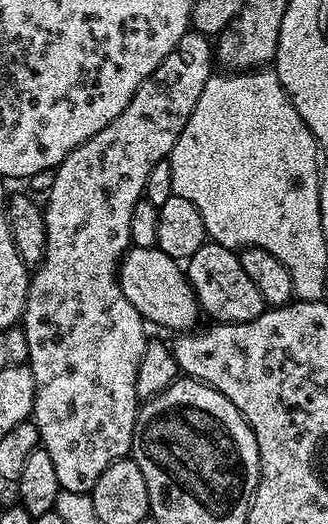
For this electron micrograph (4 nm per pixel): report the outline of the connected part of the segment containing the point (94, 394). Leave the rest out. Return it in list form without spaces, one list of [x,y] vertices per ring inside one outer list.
[[[193,28],[187,30],[184,36],[180,36],[180,44],[176,44],[176,48],[172,48],[172,52],[168,52],[168,56],[164,56],[164,60],[156,68],[156,72],[152,72],[152,76],[148,76],[148,80],[144,80],[144,84],[140,84],[140,88],[136,88],[132,100],[128,100],[128,108],[124,108],[124,112],[120,112],[120,116],[116,116],[116,120],[112,120],[112,124],[108,124],[108,128],[100,128],[100,132],[96,132],[96,136],[92,136],[84,144],[76,147],[52,174],[54,183],[50,186],[50,195],[47,196],[46,202],[44,201],[46,251],[44,260],[32,274],[26,297],[26,310],[22,314],[20,329],[25,332],[28,340],[28,356],[30,357],[28,365],[34,381],[32,421],[35,428],[38,429],[41,449],[48,452],[48,457],[51,458],[52,465],[56,468],[56,480],[59,487],[68,492],[89,494],[94,489],[96,480],[100,480],[104,468],[108,468],[113,462],[119,462],[120,459],[130,454],[134,425],[140,409],[140,395],[136,392],[136,368],[140,368],[140,356],[144,356],[148,333],[146,334],[147,327],[144,325],[144,319],[140,316],[140,312],[136,312],[136,308],[132,308],[132,304],[126,299],[120,288],[118,263],[121,262],[122,255],[132,245],[130,240],[132,212],[136,208],[138,199],[143,197],[148,172],[152,172],[152,168],[156,168],[158,162],[169,159],[180,132],[184,132],[184,124],[188,124],[188,116],[192,116],[192,108],[196,108],[196,100],[200,100],[200,92],[204,92],[204,84],[210,79],[212,73],[210,65],[215,65],[216,62],[216,50],[212,42],[210,46],[210,42],[211,39],[207,35],[201,34],[200,31]]]

